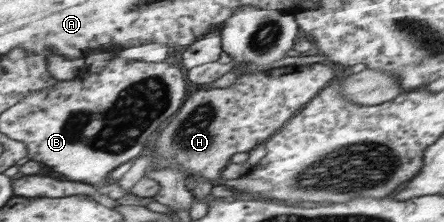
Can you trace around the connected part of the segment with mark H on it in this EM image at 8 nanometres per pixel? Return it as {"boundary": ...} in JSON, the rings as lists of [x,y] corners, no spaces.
{"boundary":[[[312,64],[306,69],[296,69],[296,73],[286,71],[262,71],[262,72],[242,72],[238,80],[228,88],[213,86],[205,89],[195,87],[192,94],[188,96],[184,107],[174,116],[172,122],[168,123],[164,130],[157,136],[156,163],[155,169],[168,169],[168,167],[178,167],[188,171],[189,175],[196,175],[200,171],[202,177],[214,179],[214,171],[220,178],[224,169],[232,164],[234,155],[256,149],[260,143],[266,143],[273,135],[279,133],[292,118],[294,113],[300,111],[304,103],[308,103],[319,92],[328,85],[328,81],[334,77],[334,71],[328,64]]]}

